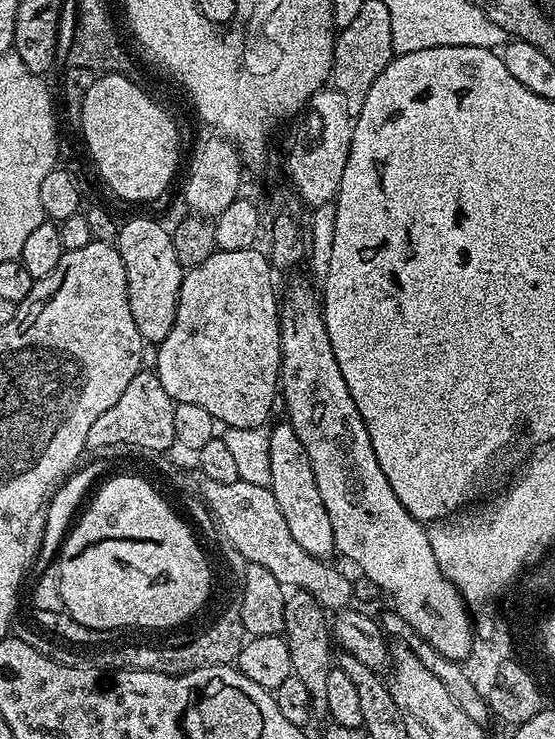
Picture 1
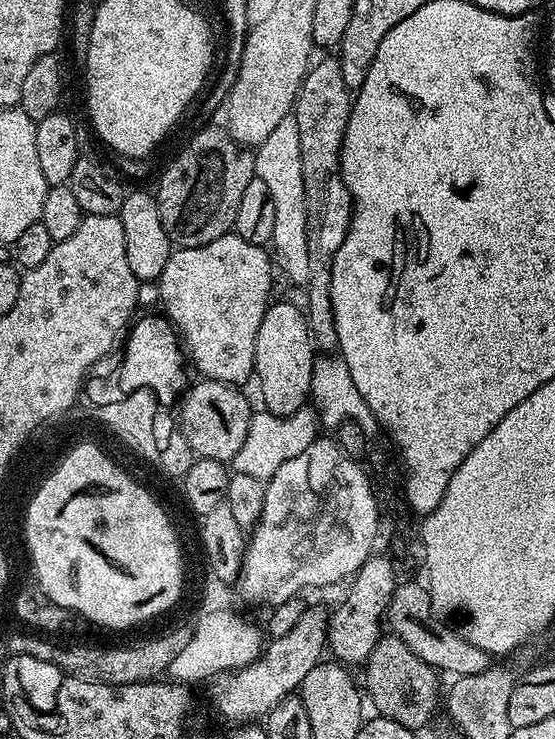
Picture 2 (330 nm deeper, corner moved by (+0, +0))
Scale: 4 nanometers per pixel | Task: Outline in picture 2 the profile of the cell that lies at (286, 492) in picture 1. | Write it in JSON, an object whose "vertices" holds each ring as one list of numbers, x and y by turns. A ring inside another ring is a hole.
{"vertices":[[269,303,262,326,258,326,258,338,254,346,254,380,260,383,263,407,276,416,289,416,305,407,312,395,310,378,315,361,307,316,297,305,295,308,292,304]]}

